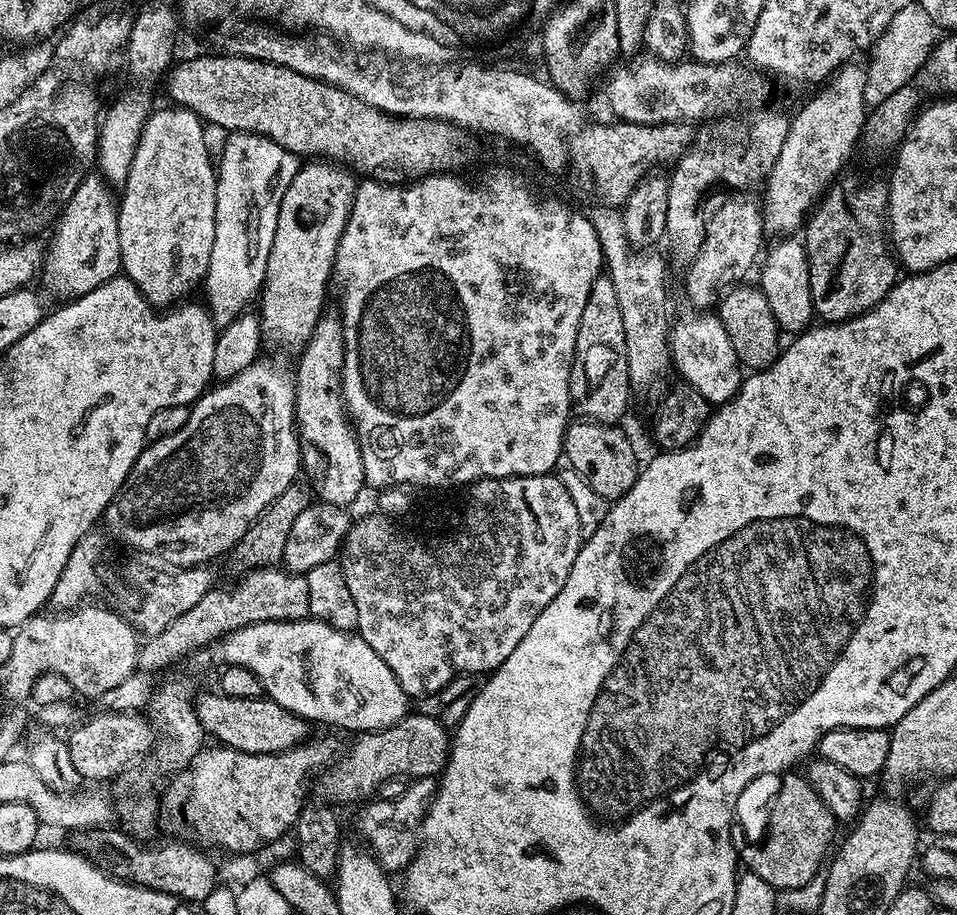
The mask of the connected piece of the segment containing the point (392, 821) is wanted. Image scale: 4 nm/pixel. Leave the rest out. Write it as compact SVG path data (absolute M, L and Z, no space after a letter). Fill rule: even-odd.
M427 776L411 781L407 786L409 788L401 796L396 796L393 800L373 799L368 802L373 804L366 805L360 812L360 832L365 840L363 843L380 863L380 867L389 874L403 873L416 856L418 833L421 831L425 812L430 808L437 781Z

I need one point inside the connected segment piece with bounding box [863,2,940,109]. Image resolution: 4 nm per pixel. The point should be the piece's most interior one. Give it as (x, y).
(898, 54)

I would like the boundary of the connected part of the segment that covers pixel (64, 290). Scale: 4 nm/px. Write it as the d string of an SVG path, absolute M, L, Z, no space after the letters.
M89 174L78 182L78 190L68 196L68 201L64 204L64 211L60 213L54 224L54 231L51 233L52 245L47 245L44 253L42 265L42 280L44 284L56 296L60 298L75 298L90 294L98 286L102 286L106 281L121 275L120 247L118 246L118 200L114 195L113 185L109 184L103 176L99 174Z

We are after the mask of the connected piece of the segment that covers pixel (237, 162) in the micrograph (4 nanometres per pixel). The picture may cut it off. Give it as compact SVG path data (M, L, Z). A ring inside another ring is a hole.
M237 132L231 133L226 139L228 140L220 156L218 154L216 166L214 245L210 252L210 266L207 267L204 279L204 291L208 294L206 307L218 328L229 325L234 318L247 311L251 305L249 303L257 299L260 289L263 288L266 261L274 242L278 209L300 165L299 157L262 135Z

